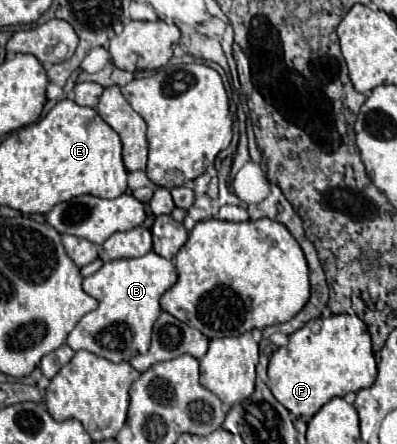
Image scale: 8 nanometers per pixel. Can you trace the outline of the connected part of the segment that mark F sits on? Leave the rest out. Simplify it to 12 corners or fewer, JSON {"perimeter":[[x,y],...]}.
{"perimeter":[[356,315],[318,317],[268,365],[272,395],[310,419],[376,379]]}

